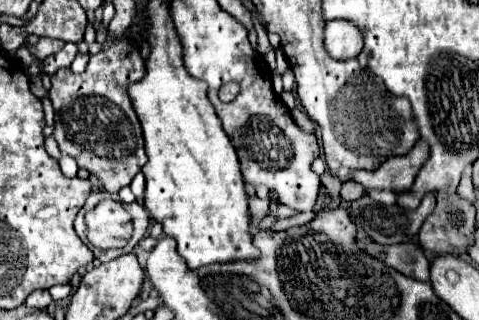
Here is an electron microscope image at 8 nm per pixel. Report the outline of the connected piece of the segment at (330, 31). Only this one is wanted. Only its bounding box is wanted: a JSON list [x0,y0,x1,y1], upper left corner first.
[325,21,363,61]

